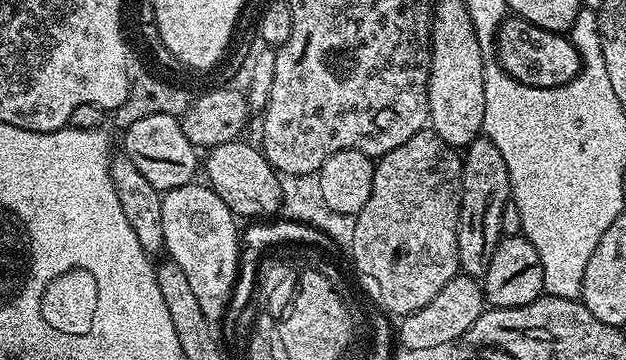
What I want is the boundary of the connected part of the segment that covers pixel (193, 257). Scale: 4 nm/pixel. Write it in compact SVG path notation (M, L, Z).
M206 183L182 185L163 193L161 227L165 227L163 243L166 256L175 261L177 267L181 267L181 271L185 271L185 279L189 279L193 296L197 298L205 319L212 323L222 322L227 304L231 302L235 279L241 268L241 229L235 224L237 224L235 214L229 211L229 207L225 207L225 203L221 203L221 195L217 195Z

